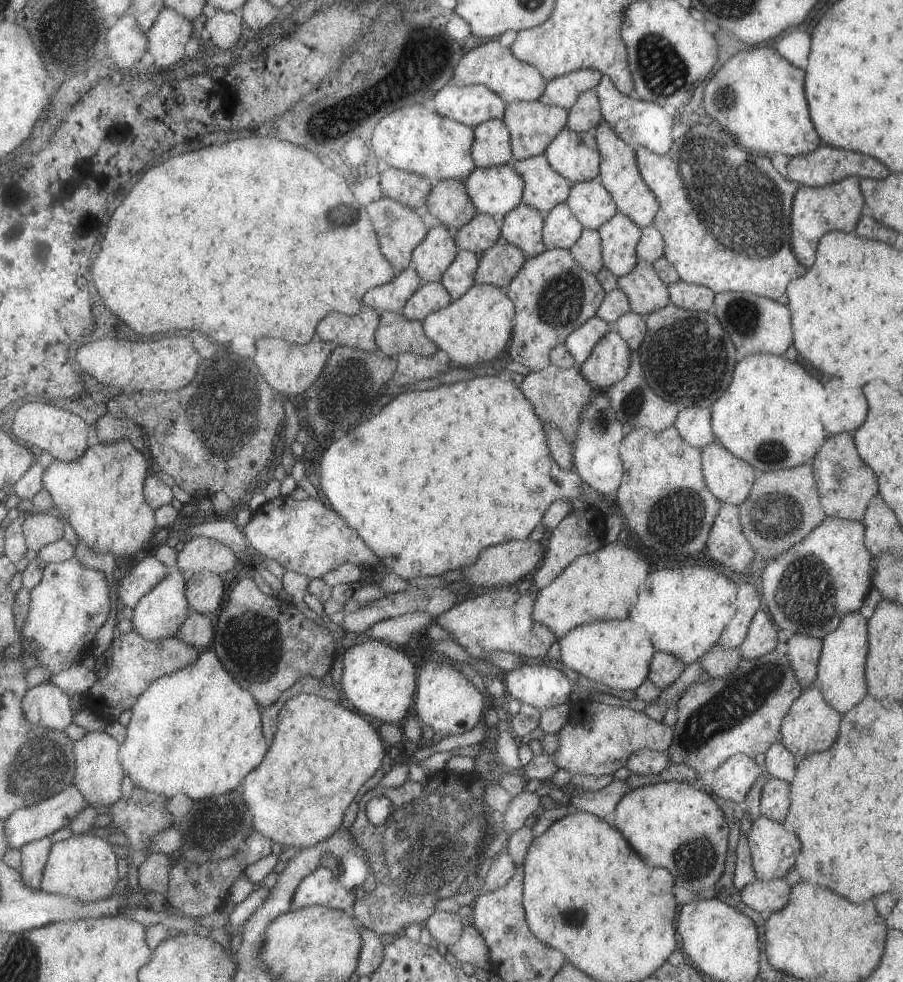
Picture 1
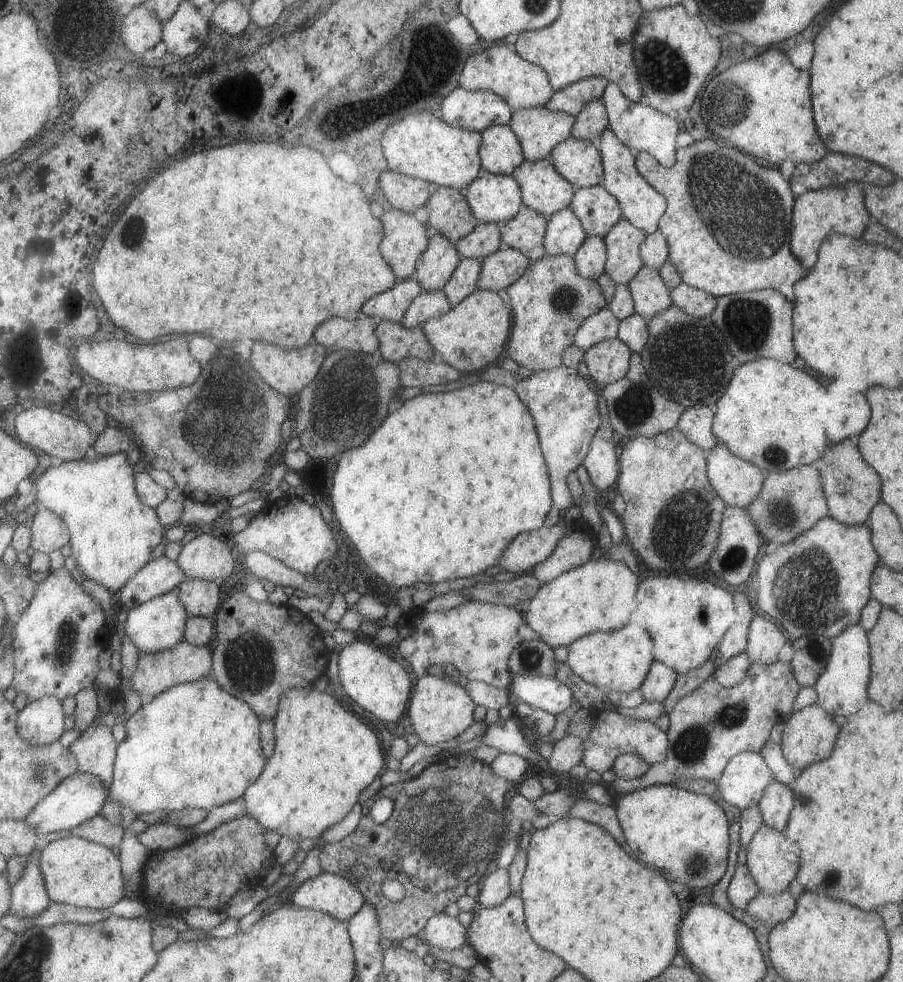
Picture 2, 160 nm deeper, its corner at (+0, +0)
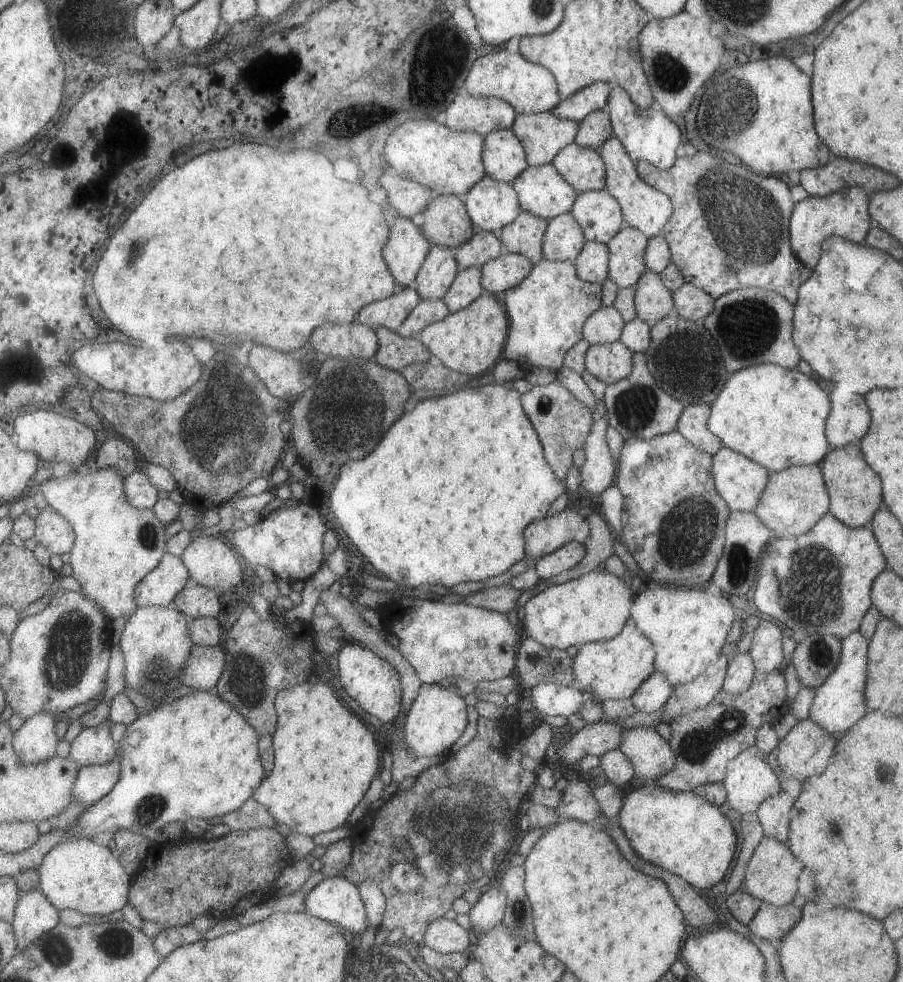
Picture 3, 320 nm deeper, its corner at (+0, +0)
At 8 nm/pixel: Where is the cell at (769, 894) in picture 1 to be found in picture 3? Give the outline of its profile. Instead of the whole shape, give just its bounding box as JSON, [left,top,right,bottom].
[746,902,801,944]

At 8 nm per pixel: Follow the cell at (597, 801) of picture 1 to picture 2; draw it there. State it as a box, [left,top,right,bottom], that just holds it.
[614,661,800,793]

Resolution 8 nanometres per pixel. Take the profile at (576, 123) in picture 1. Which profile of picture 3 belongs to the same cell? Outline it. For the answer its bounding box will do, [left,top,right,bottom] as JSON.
[574,110,613,150]

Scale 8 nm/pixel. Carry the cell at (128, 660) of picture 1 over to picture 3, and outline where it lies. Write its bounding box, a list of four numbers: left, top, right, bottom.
[182,642,224,692]

